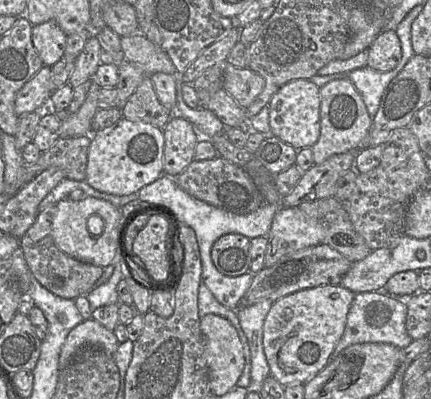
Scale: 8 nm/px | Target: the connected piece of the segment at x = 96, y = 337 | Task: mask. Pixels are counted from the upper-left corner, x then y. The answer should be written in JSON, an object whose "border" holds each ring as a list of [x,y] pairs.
{"border":[[[90,318],[75,326],[67,335],[59,355],[59,370],[66,367],[72,356],[84,346],[95,346],[113,356],[119,342],[113,331]]]}

